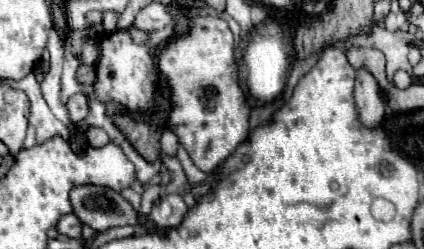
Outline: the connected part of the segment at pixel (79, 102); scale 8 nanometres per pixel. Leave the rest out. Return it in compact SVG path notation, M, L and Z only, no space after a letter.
M74 94L74 96L68 98L66 108L68 108L68 116L70 116L70 120L74 124L86 118L86 114L88 114L88 102L90 100L88 100L86 94Z

